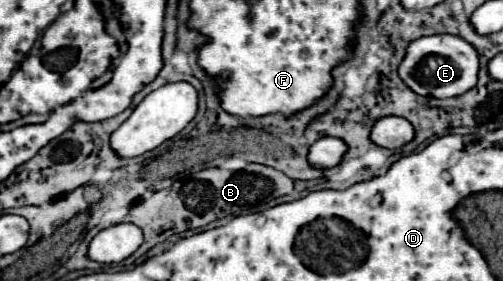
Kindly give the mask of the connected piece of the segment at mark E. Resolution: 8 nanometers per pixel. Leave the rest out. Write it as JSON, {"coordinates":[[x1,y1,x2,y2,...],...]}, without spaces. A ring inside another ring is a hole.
{"coordinates":[[449,34,439,36,423,36,413,40,407,50,405,58,399,64,399,78,405,82,419,96,433,96,433,98,451,98,465,94,477,82,479,58,471,44,463,42,463,38,455,38]]}

